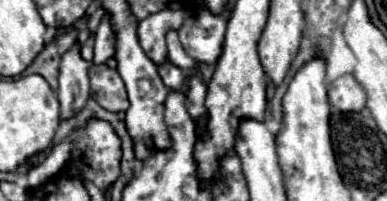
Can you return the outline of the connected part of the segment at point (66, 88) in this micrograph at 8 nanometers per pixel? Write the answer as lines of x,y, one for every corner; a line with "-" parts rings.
75,44
61,58
61,74
59,74
59,90
57,100
61,104
61,120
69,120
77,116
89,100
89,62
85,62
79,54
81,46

